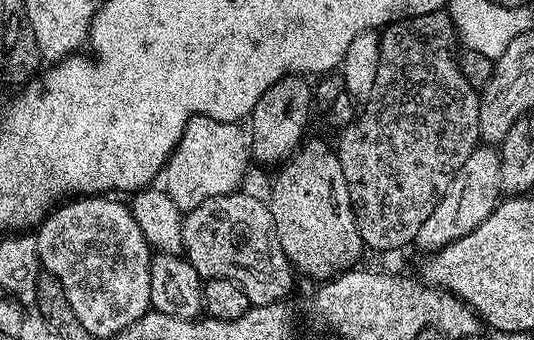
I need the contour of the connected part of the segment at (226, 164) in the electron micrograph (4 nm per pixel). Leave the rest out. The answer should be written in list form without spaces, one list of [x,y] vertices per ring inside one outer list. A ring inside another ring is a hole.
[[[192,117],[163,170],[163,188],[178,209],[188,211],[212,197],[236,193],[242,188],[245,167],[251,163],[251,145],[240,124]]]

